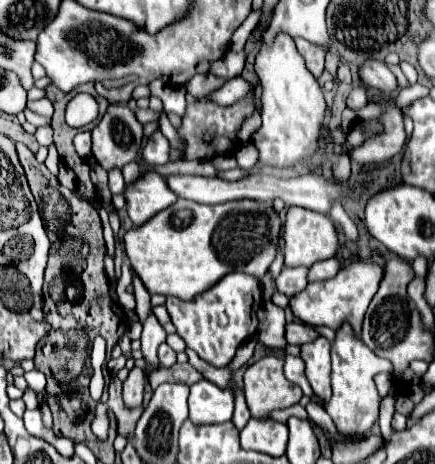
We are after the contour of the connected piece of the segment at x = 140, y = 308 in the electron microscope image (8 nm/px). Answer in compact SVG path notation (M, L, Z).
M131 270L132 272L132 285L134 287L134 297L136 301L135 312L140 316L140 322L148 316L146 312L150 310L150 293L140 280L140 278Z

